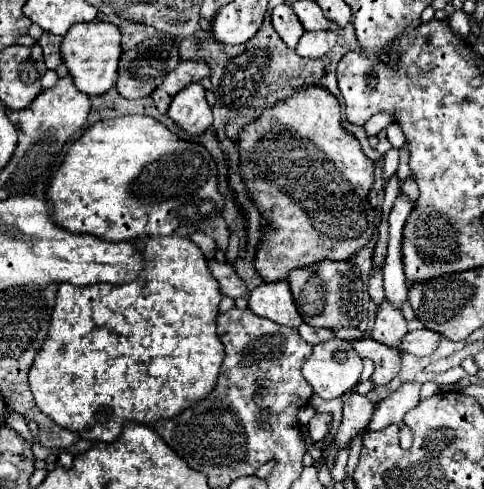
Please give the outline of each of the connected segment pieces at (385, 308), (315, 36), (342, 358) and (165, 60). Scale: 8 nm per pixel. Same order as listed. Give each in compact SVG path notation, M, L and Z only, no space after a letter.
M384 297L376 309L376 323L374 323L374 329L370 331L370 337L388 347L400 349L400 339L406 333L408 333L408 329L406 329L406 319L404 319L402 311L396 309L396 305L392 305Z
M306 31L296 45L296 53L300 57L318 59L318 57L326 55L334 45L336 45L334 31Z
M332 339L314 345L312 357L304 363L302 375L322 399L342 397L362 373L362 359L348 341Z
M166 37L166 39L146 39L144 43L136 45L134 49L122 53L120 65L118 65L118 81L116 81L114 89L124 99L148 97L178 63L180 63L178 45L176 45L176 41L172 37Z

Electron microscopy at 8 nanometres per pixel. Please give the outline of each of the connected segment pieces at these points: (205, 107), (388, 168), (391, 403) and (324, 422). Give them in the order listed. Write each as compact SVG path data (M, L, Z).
M200 83L184 87L184 91L172 99L168 117L190 135L204 133L212 125L212 111L204 97L204 87Z
M390 149L386 155L384 155L384 173L382 173L382 179L384 183L388 183L394 173L398 169L398 149Z
M408 381L402 383L396 391L392 391L386 399L382 399L374 413L372 419L368 423L368 431L380 431L392 423L400 423L402 417L414 409L420 401L420 383L416 381Z
M316 413L308 423L308 433L312 441L322 441L330 431L332 415L330 413Z

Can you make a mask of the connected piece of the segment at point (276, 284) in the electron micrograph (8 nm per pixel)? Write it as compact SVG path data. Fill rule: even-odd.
M272 281L262 283L260 287L252 289L248 297L248 307L266 319L272 319L286 327L300 327L302 317L296 311L288 281Z

